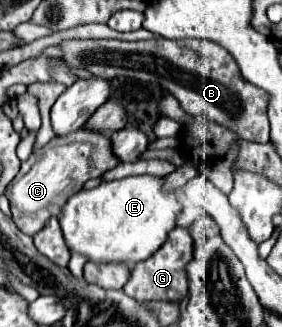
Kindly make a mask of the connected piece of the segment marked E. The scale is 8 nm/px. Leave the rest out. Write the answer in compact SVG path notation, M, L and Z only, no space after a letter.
M128 176L122 180L102 182L92 190L80 190L62 208L60 226L70 250L88 256L92 262L142 262L150 258L168 238L168 232L176 228L176 220L182 212L178 192L164 190L166 178L160 176Z

